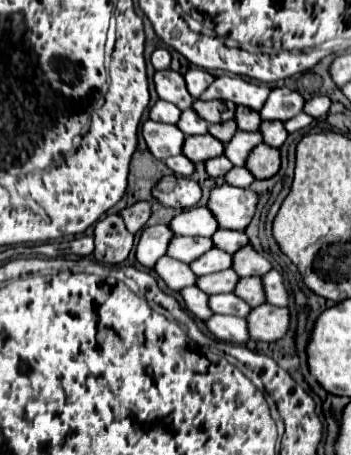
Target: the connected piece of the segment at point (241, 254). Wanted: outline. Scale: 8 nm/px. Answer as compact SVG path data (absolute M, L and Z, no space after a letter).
M245 246L237 254L233 254L233 270L241 278L260 277L266 274L267 270L271 270L271 264L253 246Z

